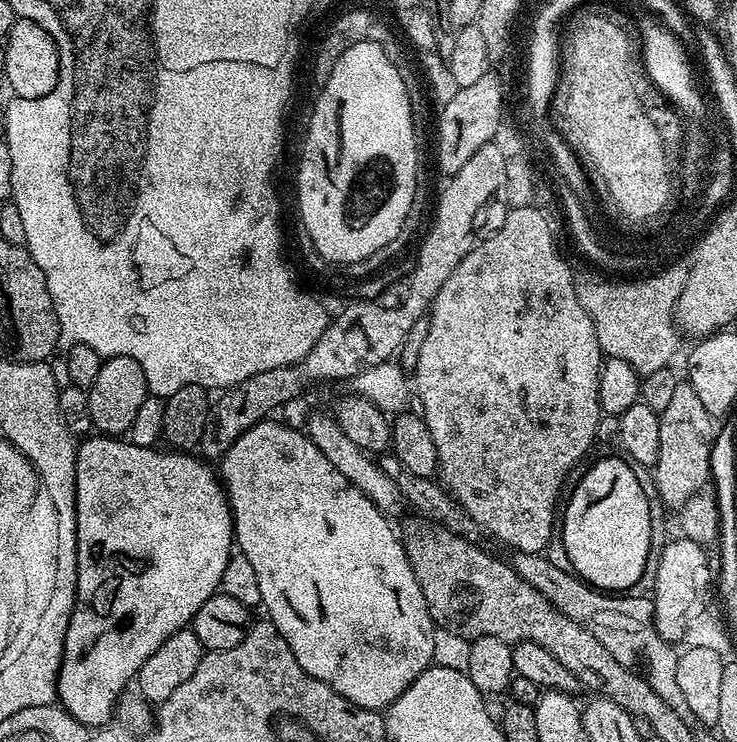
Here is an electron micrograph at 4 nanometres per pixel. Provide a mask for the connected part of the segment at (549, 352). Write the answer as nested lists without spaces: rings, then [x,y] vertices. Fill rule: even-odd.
[[[516,206],[513,212],[500,224],[500,229],[489,240],[477,243],[458,262],[454,274],[442,282],[442,290],[434,298],[432,307],[426,316],[428,329],[424,332],[424,341],[420,344],[420,353],[416,356],[416,380],[414,376],[414,392],[420,395],[422,418],[430,430],[430,438],[434,438],[436,463],[443,487],[449,496],[457,501],[481,533],[493,536],[500,544],[512,548],[513,553],[543,553],[548,539],[552,536],[552,523],[558,520],[558,504],[560,487],[568,476],[568,471],[587,454],[596,440],[596,427],[602,421],[600,403],[598,402],[598,378],[602,353],[598,346],[598,334],[594,334],[594,322],[590,322],[590,314],[582,310],[582,302],[576,297],[576,277],[574,268],[560,257],[556,249],[556,240],[552,237],[552,228],[548,220],[536,209],[536,206]]]

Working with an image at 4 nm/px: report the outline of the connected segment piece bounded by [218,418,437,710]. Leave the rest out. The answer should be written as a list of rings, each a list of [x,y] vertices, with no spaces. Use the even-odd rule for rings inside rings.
[[[276,418],[260,421],[246,434],[242,434],[226,450],[226,454],[219,461],[218,475],[224,485],[228,498],[228,505],[232,507],[232,531],[234,533],[234,544],[239,555],[245,556],[254,566],[254,575],[258,577],[258,590],[262,590],[260,604],[265,608],[267,619],[286,638],[294,658],[298,658],[298,666],[306,670],[314,678],[326,682],[326,686],[333,688],[342,698],[354,702],[354,706],[363,708],[374,708],[386,710],[404,693],[414,681],[432,664],[434,654],[434,634],[436,625],[430,618],[430,610],[426,606],[426,598],[422,598],[422,586],[418,586],[418,578],[414,578],[414,570],[410,570],[410,562],[406,558],[404,541],[392,529],[393,521],[362,494],[334,466],[326,459],[326,454],[310,442],[310,438],[303,431],[291,428],[288,424],[279,424]]]

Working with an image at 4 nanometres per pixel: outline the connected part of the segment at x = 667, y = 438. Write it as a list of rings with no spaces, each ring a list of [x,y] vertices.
[[[681,382],[678,390],[660,412],[660,449],[654,466],[654,479],[661,502],[672,510],[679,510],[696,492],[701,491],[710,480],[710,454],[714,439],[714,417],[702,406],[698,394],[687,382]]]

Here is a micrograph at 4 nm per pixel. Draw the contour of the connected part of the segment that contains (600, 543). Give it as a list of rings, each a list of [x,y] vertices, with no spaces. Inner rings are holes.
[[[617,456],[598,461],[577,482],[568,505],[562,508],[564,552],[571,571],[585,584],[609,594],[631,590],[642,578],[646,554],[654,550],[650,502],[638,486],[627,459]]]

